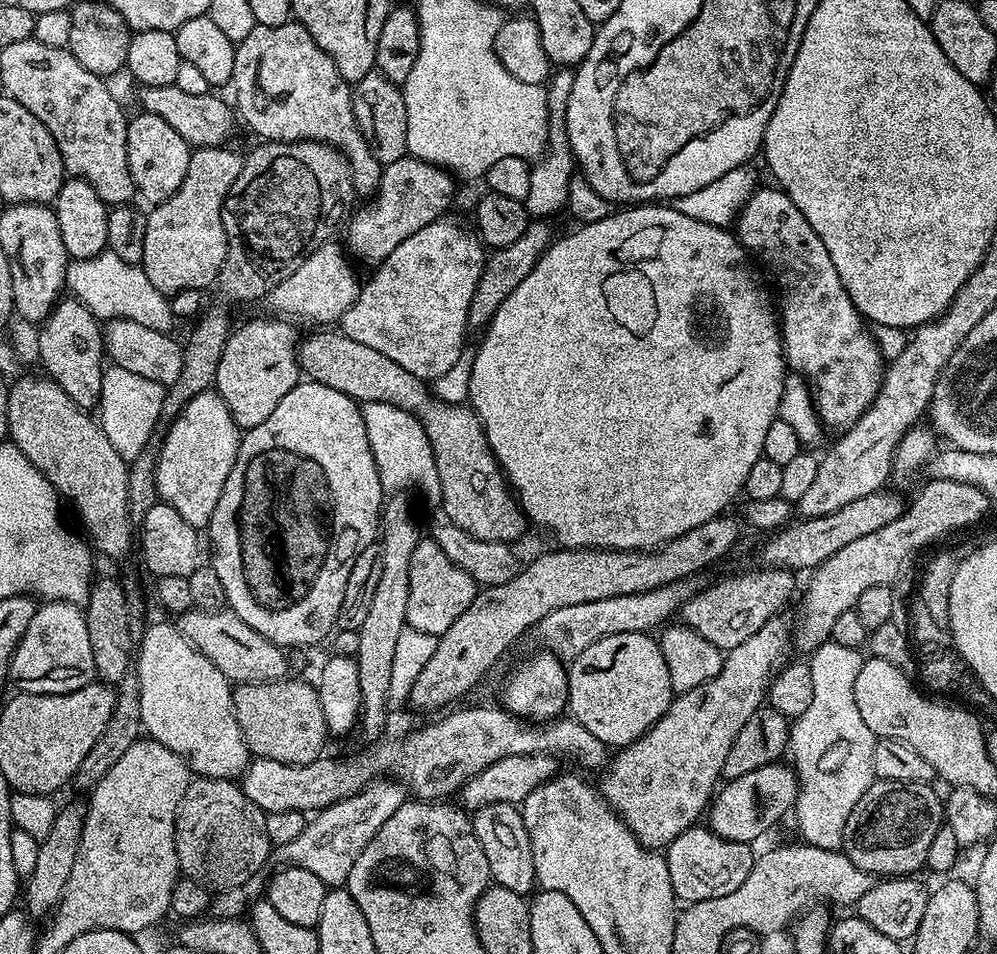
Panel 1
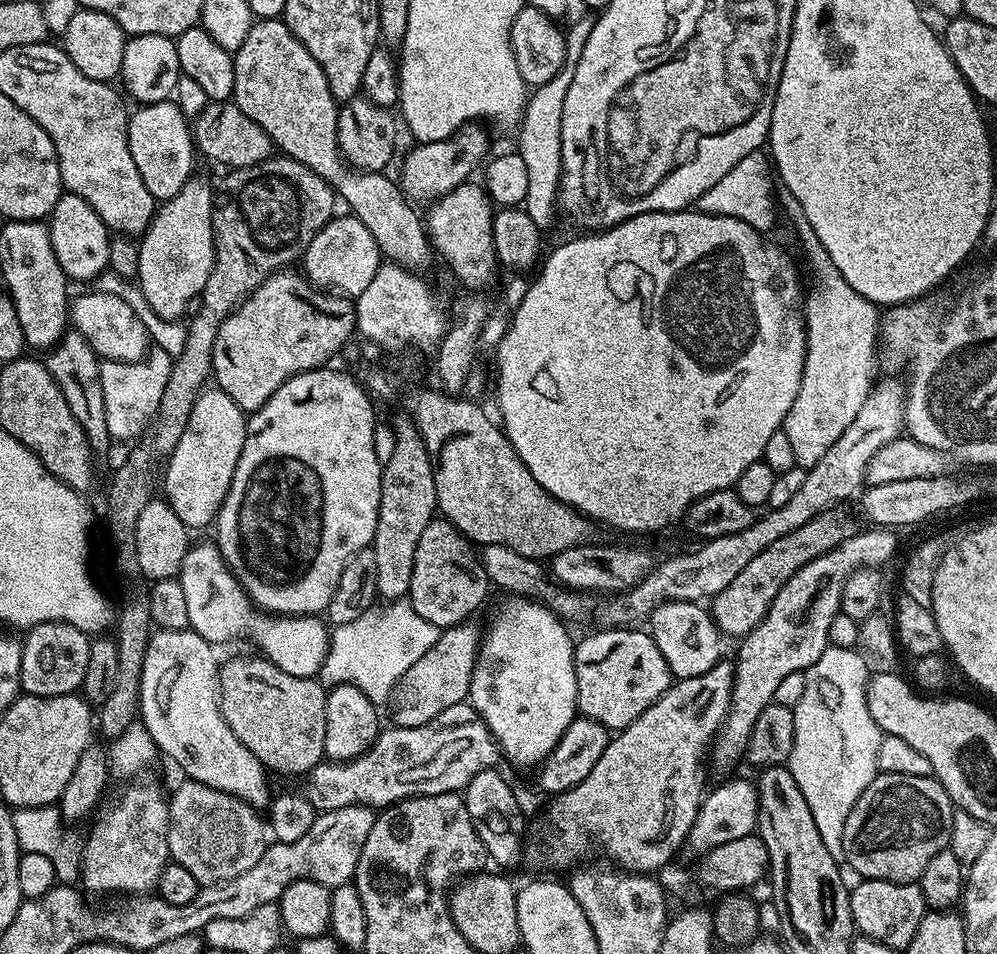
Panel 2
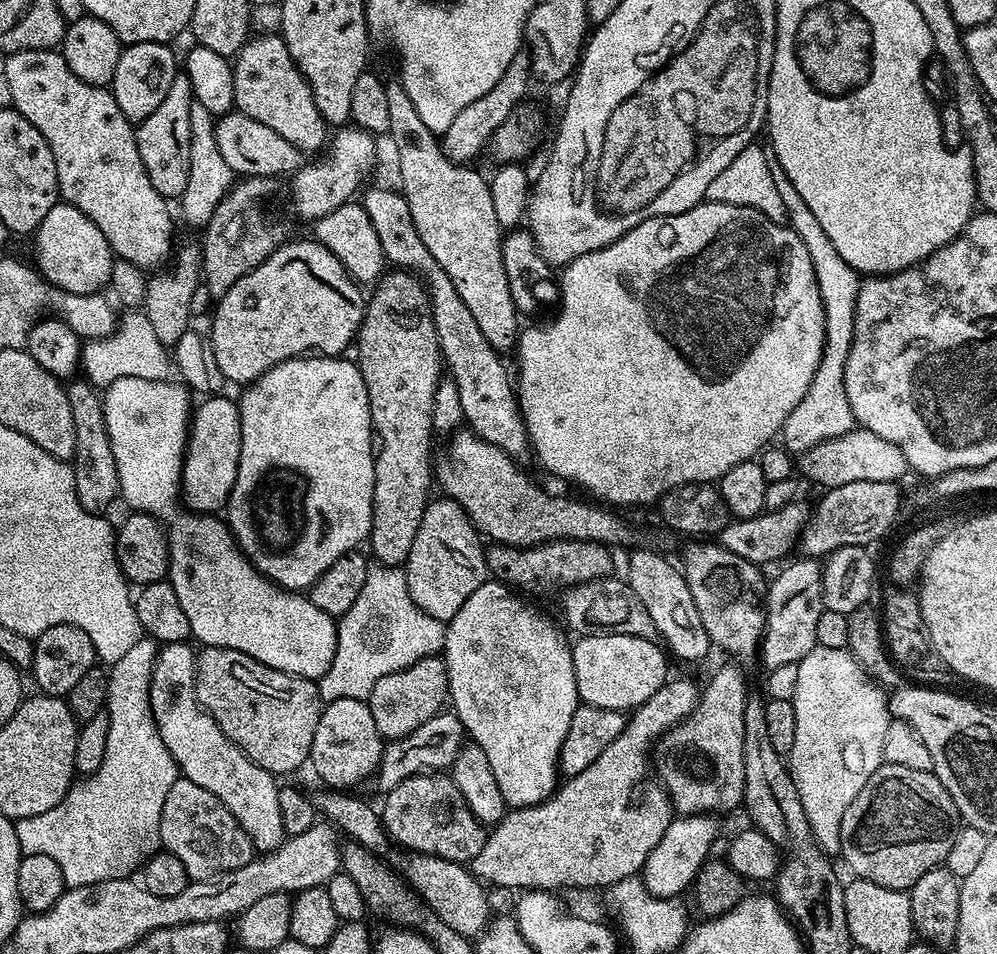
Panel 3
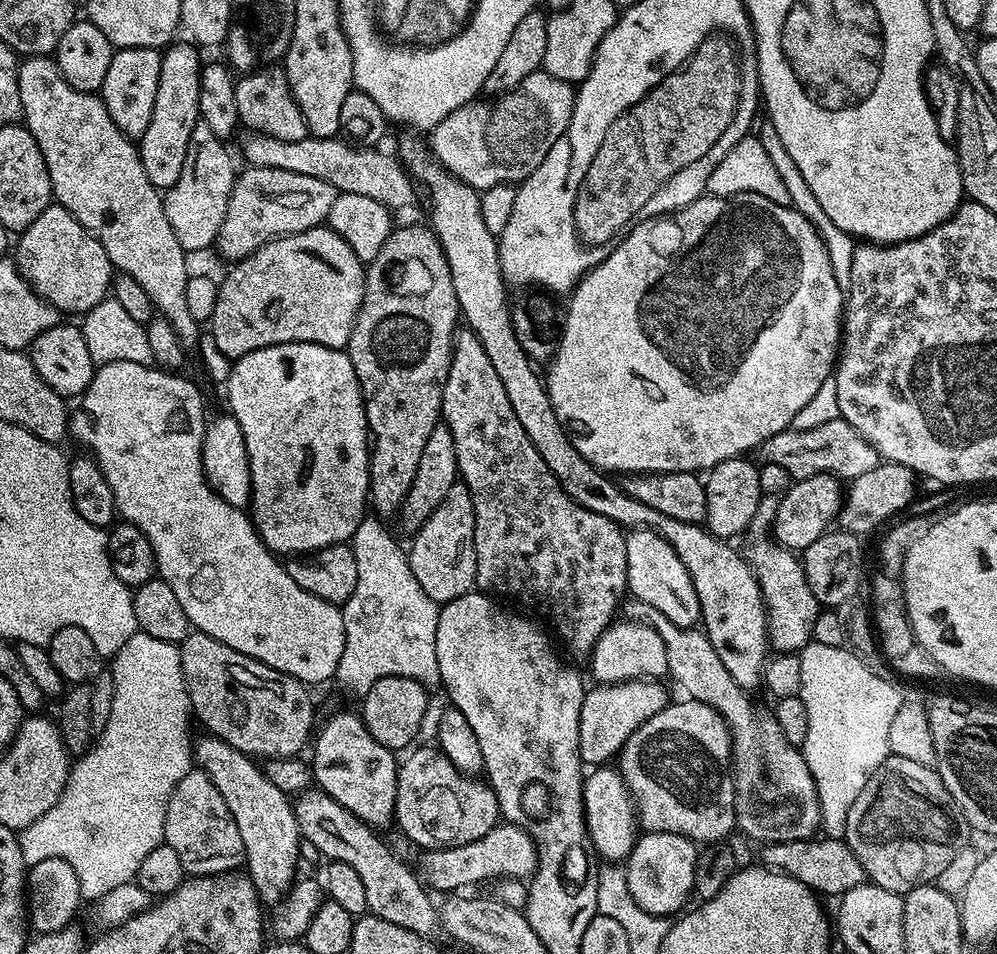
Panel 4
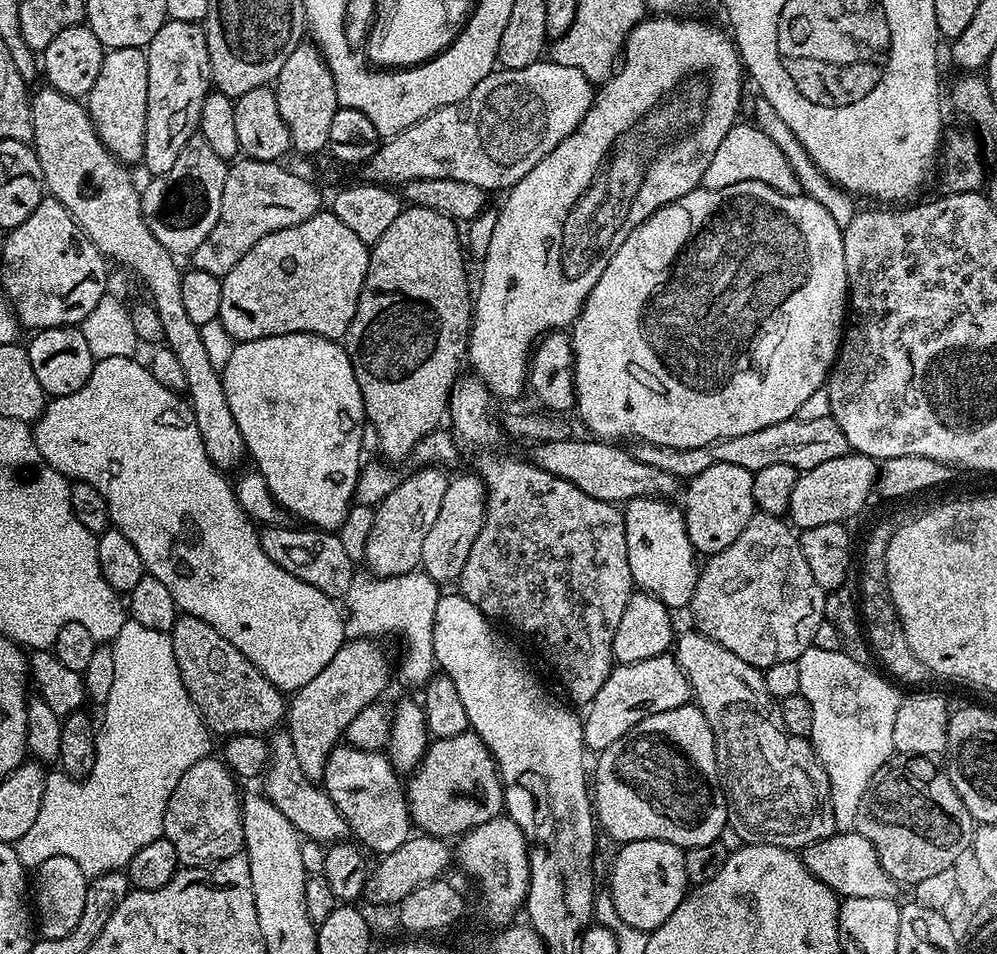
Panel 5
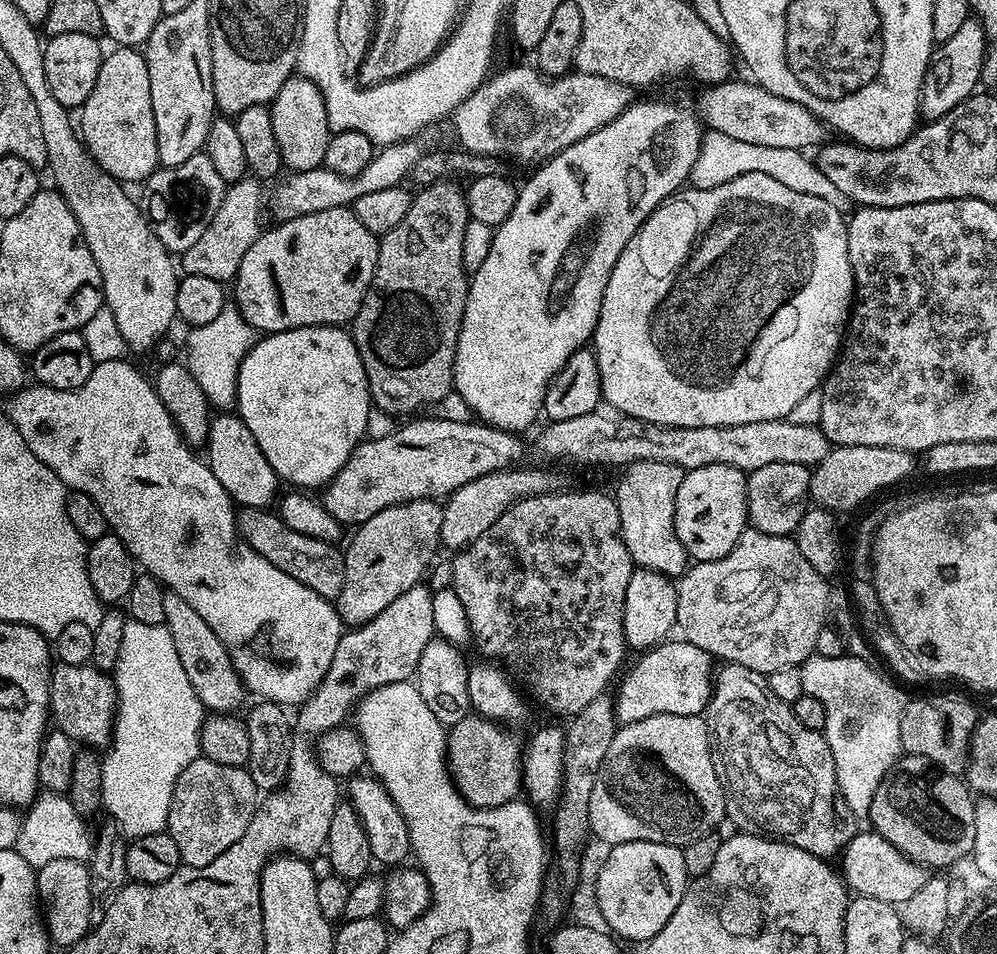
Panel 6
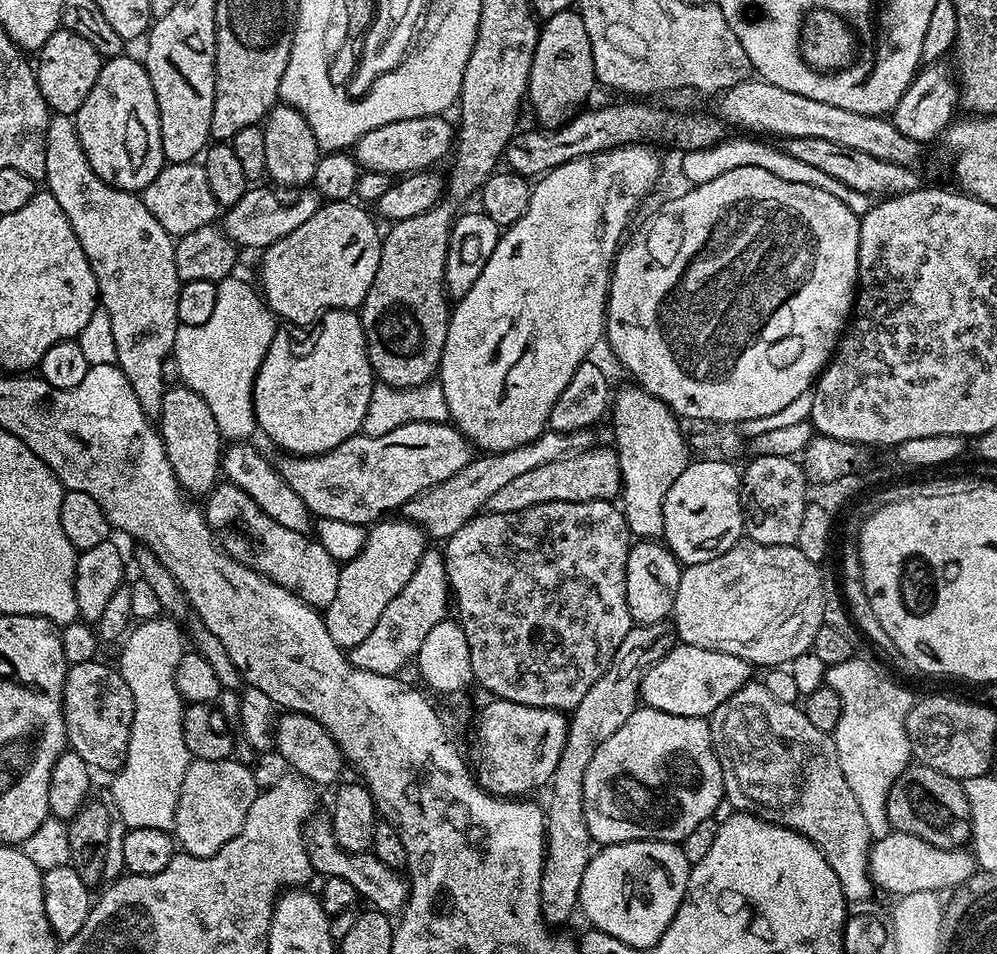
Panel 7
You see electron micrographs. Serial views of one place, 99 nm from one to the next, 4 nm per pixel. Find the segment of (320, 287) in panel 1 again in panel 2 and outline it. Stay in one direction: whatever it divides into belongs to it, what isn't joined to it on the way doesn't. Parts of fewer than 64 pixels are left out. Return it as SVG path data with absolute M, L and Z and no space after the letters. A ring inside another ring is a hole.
M351 214L333 215L332 219L314 234L310 246L302 257L302 272L315 287L321 290L331 290L333 293L355 298L370 286L374 274L378 274L382 257L378 242L374 242L374 234L366 230L363 222Z

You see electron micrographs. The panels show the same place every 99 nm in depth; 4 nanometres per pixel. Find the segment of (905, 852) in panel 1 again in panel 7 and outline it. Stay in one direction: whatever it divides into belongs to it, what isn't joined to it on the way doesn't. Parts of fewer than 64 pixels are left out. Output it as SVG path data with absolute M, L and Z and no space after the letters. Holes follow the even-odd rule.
M919 762L909 766L890 786L888 823L895 831L914 834L914 838L939 848L962 848L973 839L970 802L963 783Z

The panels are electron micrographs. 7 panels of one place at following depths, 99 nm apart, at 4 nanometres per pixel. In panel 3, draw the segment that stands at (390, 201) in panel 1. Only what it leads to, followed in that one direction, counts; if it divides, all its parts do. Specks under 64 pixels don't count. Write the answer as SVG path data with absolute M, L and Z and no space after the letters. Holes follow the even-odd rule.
M521 50L513 57L510 66L506 66L502 78L498 78L498 82L494 82L494 86L490 86L482 98L470 102L470 106L466 106L466 110L461 110L458 118L450 122L448 129L442 133L444 153L457 162L472 162L479 154L480 147L483 144L485 147L492 133L498 130L498 126L502 126L502 122L506 122L506 118L510 118L514 109L527 97L524 95L528 92L528 80L532 79L532 62L528 59L527 51Z

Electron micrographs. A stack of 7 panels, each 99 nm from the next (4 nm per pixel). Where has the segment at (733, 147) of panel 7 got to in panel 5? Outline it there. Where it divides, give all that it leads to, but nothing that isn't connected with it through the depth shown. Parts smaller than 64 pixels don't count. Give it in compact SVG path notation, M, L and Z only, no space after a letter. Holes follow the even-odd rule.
M737 122L726 138L722 138L714 158L710 158L702 184L705 188L725 188L747 180L766 182L766 186L774 186L774 190L787 196L799 196L802 192L794 170L790 170L786 154L782 154L782 150L778 150L778 146L774 146L774 142L770 142L770 138L755 123Z

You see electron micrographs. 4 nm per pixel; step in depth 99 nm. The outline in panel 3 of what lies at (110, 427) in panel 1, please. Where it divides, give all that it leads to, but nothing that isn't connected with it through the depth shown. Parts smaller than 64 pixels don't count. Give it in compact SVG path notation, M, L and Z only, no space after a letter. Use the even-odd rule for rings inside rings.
M140 310L125 311L109 336L87 341L80 354L83 375L89 384L100 390L118 382L118 378L165 379L169 375L168 364L170 368L169 349L162 342L158 342L153 328L150 327L150 318L146 318Z

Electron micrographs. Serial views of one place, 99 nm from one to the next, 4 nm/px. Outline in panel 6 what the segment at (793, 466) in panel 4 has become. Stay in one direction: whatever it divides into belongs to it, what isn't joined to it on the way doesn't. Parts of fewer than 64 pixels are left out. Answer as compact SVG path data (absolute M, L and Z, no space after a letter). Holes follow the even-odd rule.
M597 410L590 414L582 414L578 418L570 418L569 420L554 420L545 423L544 433L536 440L536 448L548 460L578 460L582 464L620 464L619 466L627 466L635 460L653 460L654 462L666 462L673 464L678 468L685 470L689 468L701 468L702 466L734 466L742 473L753 472L759 470L762 466L770 466L770 462L794 462L795 464L803 464L805 466L815 466L820 464L826 458L830 445L826 434L822 434L822 430L815 423L812 424L795 424L795 419L785 418L783 420L767 420L766 422L746 422L742 426L696 426L694 428L667 428L661 424L648 424L645 420L635 420L632 416L622 416L619 414L608 414L612 416L603 416L603 411Z

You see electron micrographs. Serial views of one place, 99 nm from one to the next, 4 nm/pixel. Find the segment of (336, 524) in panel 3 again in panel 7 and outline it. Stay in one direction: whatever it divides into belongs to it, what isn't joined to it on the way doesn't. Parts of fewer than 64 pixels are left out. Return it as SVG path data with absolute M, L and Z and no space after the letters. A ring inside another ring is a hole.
M331 308L311 330L304 326L277 327L252 391L256 427L281 448L281 453L317 456L329 452L363 429L373 383L374 373L368 357L366 334L359 315L353 309Z

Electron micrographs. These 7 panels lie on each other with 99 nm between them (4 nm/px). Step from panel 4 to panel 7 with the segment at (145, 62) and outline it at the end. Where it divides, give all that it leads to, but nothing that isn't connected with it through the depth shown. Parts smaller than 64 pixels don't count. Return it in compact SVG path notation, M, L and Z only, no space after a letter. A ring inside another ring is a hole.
M121 54L105 59L100 65L98 82L94 82L94 90L86 94L86 102L75 114L78 138L82 142L82 150L98 178L124 192L139 193L165 166L164 151L162 150L162 134L160 133L160 115L158 102L154 98L154 86L150 86L150 74L139 59L129 54Z

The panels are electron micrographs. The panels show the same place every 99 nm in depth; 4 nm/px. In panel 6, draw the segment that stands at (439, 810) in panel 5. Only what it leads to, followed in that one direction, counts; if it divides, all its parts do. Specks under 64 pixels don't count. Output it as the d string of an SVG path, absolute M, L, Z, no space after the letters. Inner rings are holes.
M470 714L462 722L451 725L448 732L448 766L452 781L460 789L462 798L476 808L497 808L517 799L522 792L522 740L507 732L503 723L479 714Z

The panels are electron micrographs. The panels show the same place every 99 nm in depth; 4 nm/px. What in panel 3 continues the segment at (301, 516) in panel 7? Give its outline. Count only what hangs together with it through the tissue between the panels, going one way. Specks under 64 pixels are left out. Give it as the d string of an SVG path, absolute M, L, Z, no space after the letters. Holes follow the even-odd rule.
M56 50L9 52L2 62L6 66L6 82L12 95L11 107L18 109L40 131L54 154L60 200L82 210L82 214L102 230L102 238L106 238L119 259L134 262L134 266L145 270L159 269L174 252L172 216L168 213L170 204L158 194L158 190L154 190L154 186L150 186L146 166L142 166L142 154L138 154L136 128L126 114L118 110L118 102L114 102L111 91L107 87L82 82Z

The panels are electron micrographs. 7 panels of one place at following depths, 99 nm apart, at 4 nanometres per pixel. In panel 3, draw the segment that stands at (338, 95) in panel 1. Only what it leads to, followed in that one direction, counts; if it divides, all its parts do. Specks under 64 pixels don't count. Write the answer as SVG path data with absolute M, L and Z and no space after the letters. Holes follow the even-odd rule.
M279 34L255 36L234 57L232 73L235 107L242 114L254 118L254 122L270 126L270 130L286 138L286 142L291 142L301 152L311 154L320 147L321 151L329 139L330 128L324 123L322 114L318 114L314 94L300 72L300 67L296 65L294 58L290 58L284 37ZM367 188L363 189L362 203L366 214L370 214L370 222L374 222L378 242L382 242L385 261L397 269L415 274L427 287L440 355L446 365L447 375L458 388L463 423L513 460L523 461L523 456L530 452L528 431L524 425L524 415L520 412L513 377L508 377L500 361L503 360L501 353L490 346L490 342L486 342L474 314L470 314L458 290L454 290L450 274L438 266L434 254L426 250L426 242L418 238L418 230L414 230L414 218L410 218L410 206L406 206L404 193L399 190L391 192L388 188Z

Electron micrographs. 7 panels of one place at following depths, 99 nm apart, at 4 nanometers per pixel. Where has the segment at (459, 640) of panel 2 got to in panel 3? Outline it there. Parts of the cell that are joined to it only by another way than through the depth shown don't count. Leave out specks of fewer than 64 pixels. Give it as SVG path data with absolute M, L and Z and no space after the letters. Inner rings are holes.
M434 655L422 658L414 666L394 674L386 674L386 678L378 678L366 702L370 706L370 714L374 714L374 726L378 726L378 734L385 741L390 741L418 730L422 722L430 722L430 718L442 711L448 699L448 671L443 659Z

